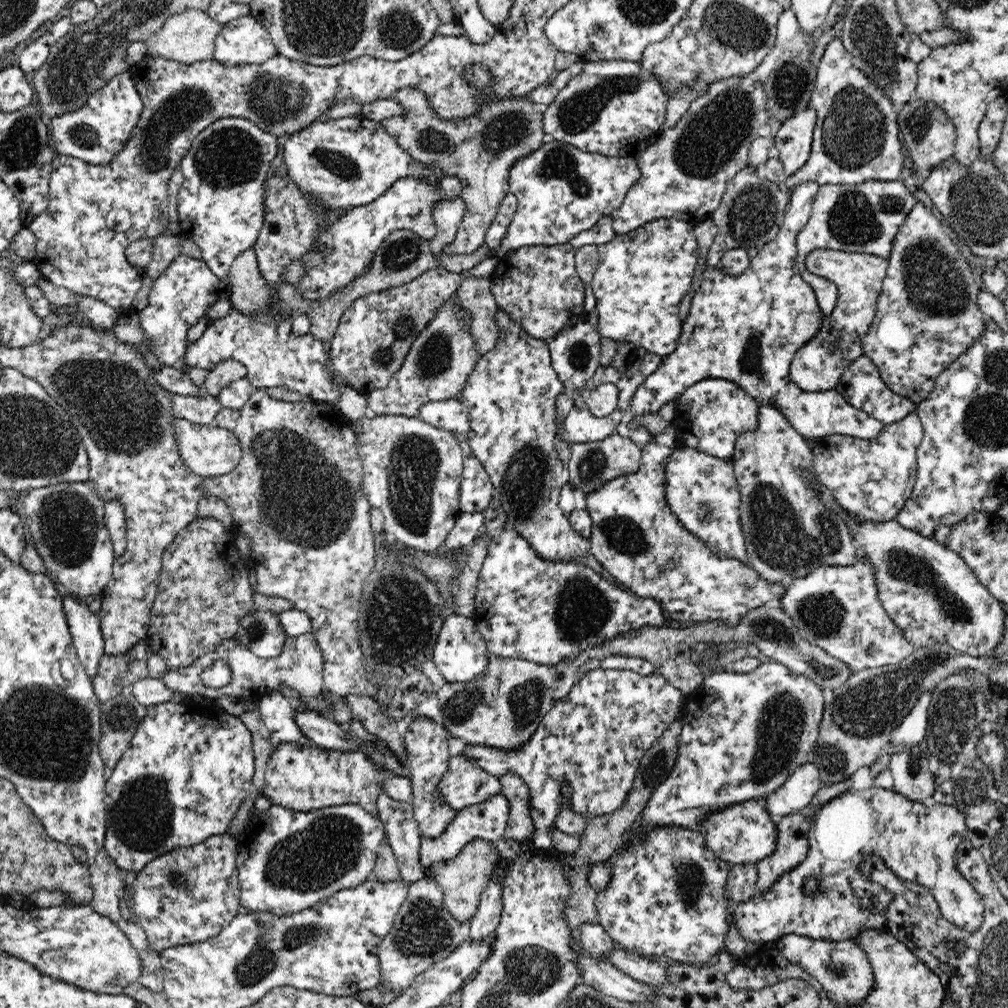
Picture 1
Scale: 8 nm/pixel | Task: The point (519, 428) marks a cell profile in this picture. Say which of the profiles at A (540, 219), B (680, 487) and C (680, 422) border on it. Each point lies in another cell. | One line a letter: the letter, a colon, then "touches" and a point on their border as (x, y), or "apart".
A: apart
B: apart
C: apart

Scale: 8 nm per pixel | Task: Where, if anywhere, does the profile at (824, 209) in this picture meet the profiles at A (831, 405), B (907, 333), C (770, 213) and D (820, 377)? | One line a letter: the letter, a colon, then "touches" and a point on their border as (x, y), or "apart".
A: touches (796, 256)
B: touches (897, 229)
C: apart
D: touches (827, 278)

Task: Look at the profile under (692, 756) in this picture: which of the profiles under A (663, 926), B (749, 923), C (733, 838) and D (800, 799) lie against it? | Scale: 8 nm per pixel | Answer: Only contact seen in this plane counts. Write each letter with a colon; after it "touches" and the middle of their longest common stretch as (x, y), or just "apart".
A: touches (656, 828)
B: apart
C: touches (724, 808)
D: touches (787, 777)

